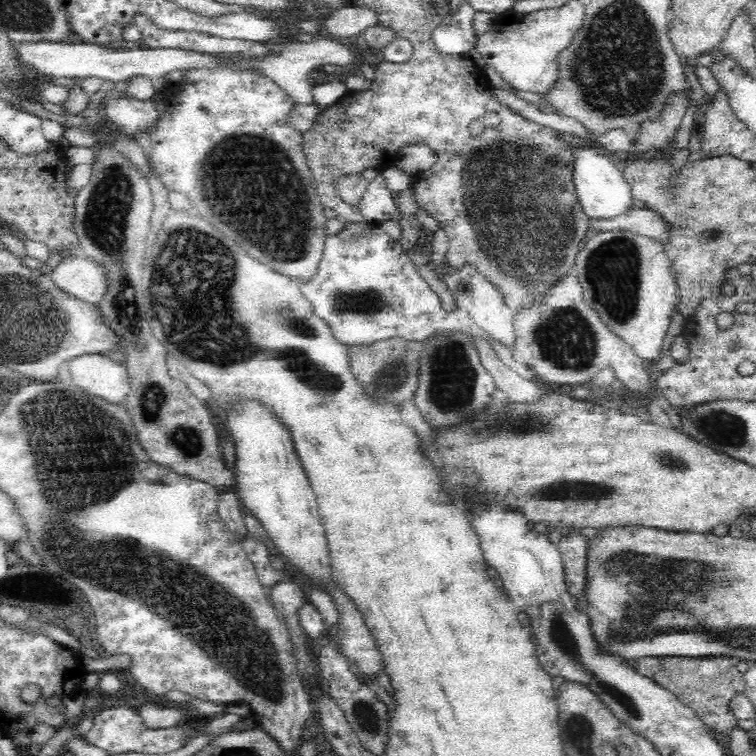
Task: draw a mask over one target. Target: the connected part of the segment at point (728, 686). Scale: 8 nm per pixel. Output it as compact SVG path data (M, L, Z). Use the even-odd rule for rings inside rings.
M646 657L636 660L633 664L640 674L647 675L680 696L680 701L691 707L707 727L712 727L717 731L726 731L732 726L737 726L738 719L732 716L727 708L728 700L732 699L737 694L736 692L745 692L744 674L738 671L736 658L690 660L680 657Z

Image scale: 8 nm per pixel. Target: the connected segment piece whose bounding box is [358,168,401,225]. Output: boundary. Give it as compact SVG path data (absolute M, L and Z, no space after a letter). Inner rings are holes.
M387 168L378 169L378 175L372 182L367 182L367 188L359 204L360 214L368 223L377 225L382 221L400 221L401 213L395 205L395 198L388 189Z

